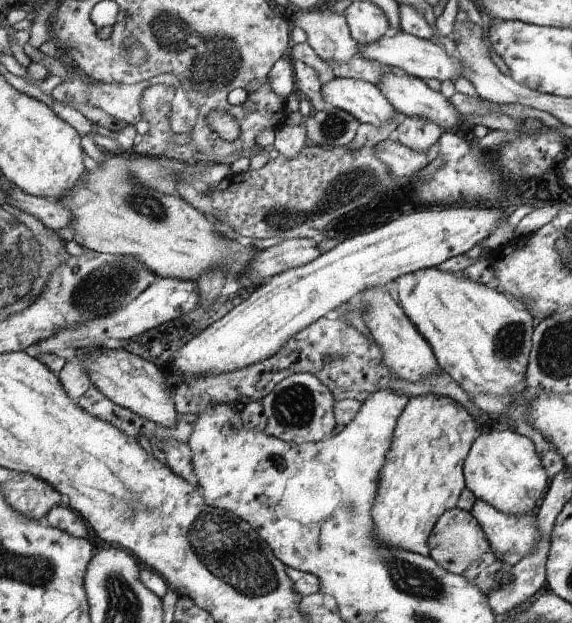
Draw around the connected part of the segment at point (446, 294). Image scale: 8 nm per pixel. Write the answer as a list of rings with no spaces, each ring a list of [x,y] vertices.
[[[432,267],[403,275],[395,283],[406,315],[431,343],[441,367],[468,391],[468,395],[472,395],[476,407],[490,415],[506,415],[507,406],[516,395],[525,395],[528,387],[527,371],[537,318],[526,307],[512,305],[504,293],[466,278],[462,271],[454,273]]]

